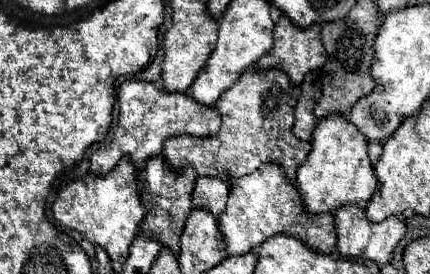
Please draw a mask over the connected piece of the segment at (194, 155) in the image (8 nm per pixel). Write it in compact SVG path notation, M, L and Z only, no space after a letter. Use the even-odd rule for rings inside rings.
M248 68L248 72L238 78L238 84L234 84L228 92L222 92L218 100L218 112L222 118L220 132L214 138L170 138L164 144L162 158L174 172L192 168L198 176L228 180L230 190L230 178L246 176L266 162L282 166L286 178L296 180L296 170L310 152L310 142L302 142L292 134L298 96L300 88L290 84L290 78L284 72Z

